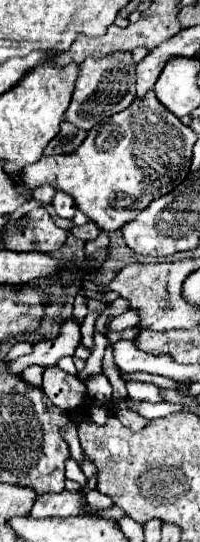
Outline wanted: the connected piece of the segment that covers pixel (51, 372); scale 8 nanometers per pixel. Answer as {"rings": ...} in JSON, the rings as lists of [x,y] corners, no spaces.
{"rings":[[[46,367],[42,389],[46,397],[64,411],[80,407],[88,397],[84,383],[78,377],[68,375],[58,367]]]}

